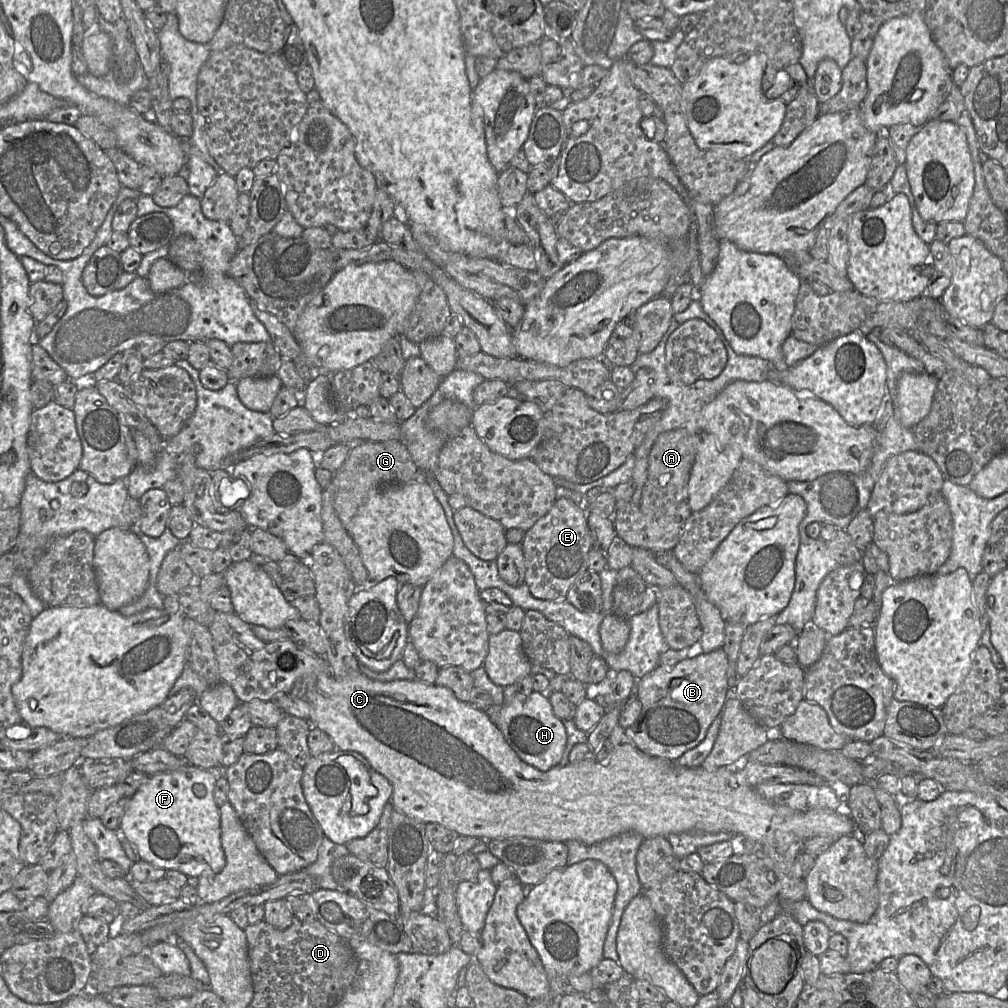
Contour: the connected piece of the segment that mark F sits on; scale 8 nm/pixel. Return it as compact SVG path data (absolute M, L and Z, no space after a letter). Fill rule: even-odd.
M192 764L150 776L130 798L119 827L133 849L137 850L140 859L165 870L178 870L188 877L214 876L224 869L226 857L221 843L221 815L214 800L218 778L219 775L212 771Z

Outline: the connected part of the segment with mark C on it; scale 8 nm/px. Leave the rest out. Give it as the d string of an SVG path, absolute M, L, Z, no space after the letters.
M329 666L329 671L321 672L318 675L315 687L306 691L305 700L310 706L310 717L308 721L312 727L316 727L325 732L332 739L335 748L343 751L355 751L361 754L375 771L389 780L393 787L391 803L395 809L413 820L423 824L437 823L455 831L458 835L472 836L481 840L506 839L512 837L529 837L565 843L568 840L578 840L584 844L592 845L625 832L635 832L645 839L656 836L663 836L667 839L667 836L670 834L679 834L688 831L704 831L708 833L724 832L733 836L741 836L743 839L755 843L760 847L768 833L773 833L775 831L792 833L803 841L811 839L814 836L829 837L833 841L836 841L842 836L856 833L855 823L846 812L836 812L830 809L814 809L801 812L787 806L778 806L769 803L757 793L755 787L743 784L738 780L736 769L738 769L740 763L737 763L734 767L720 767L716 770L707 770L703 767L685 768L676 764L675 761L646 755L632 744L624 733L624 728L620 725L614 728L609 737L609 740L614 746L613 750L602 761L598 761L596 758L584 759L579 762L569 763L565 767L558 765L548 771L541 771L520 759L485 711L474 707L470 703L460 701L454 695L453 691L447 687L442 687L437 684L427 684L420 680L380 682L368 678L363 673L360 673L358 676L335 678Z

